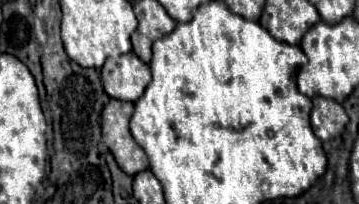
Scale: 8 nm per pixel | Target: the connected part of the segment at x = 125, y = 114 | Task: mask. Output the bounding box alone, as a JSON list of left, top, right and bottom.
[101,101,149,175]

